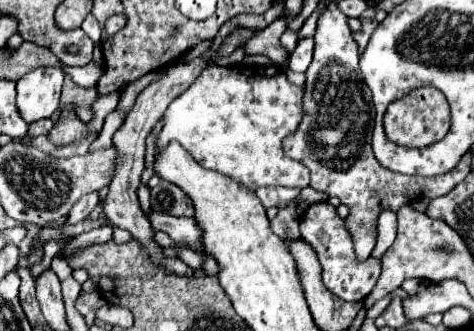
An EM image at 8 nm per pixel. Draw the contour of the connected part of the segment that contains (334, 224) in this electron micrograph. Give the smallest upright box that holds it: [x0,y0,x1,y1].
[301,202,381,302]

